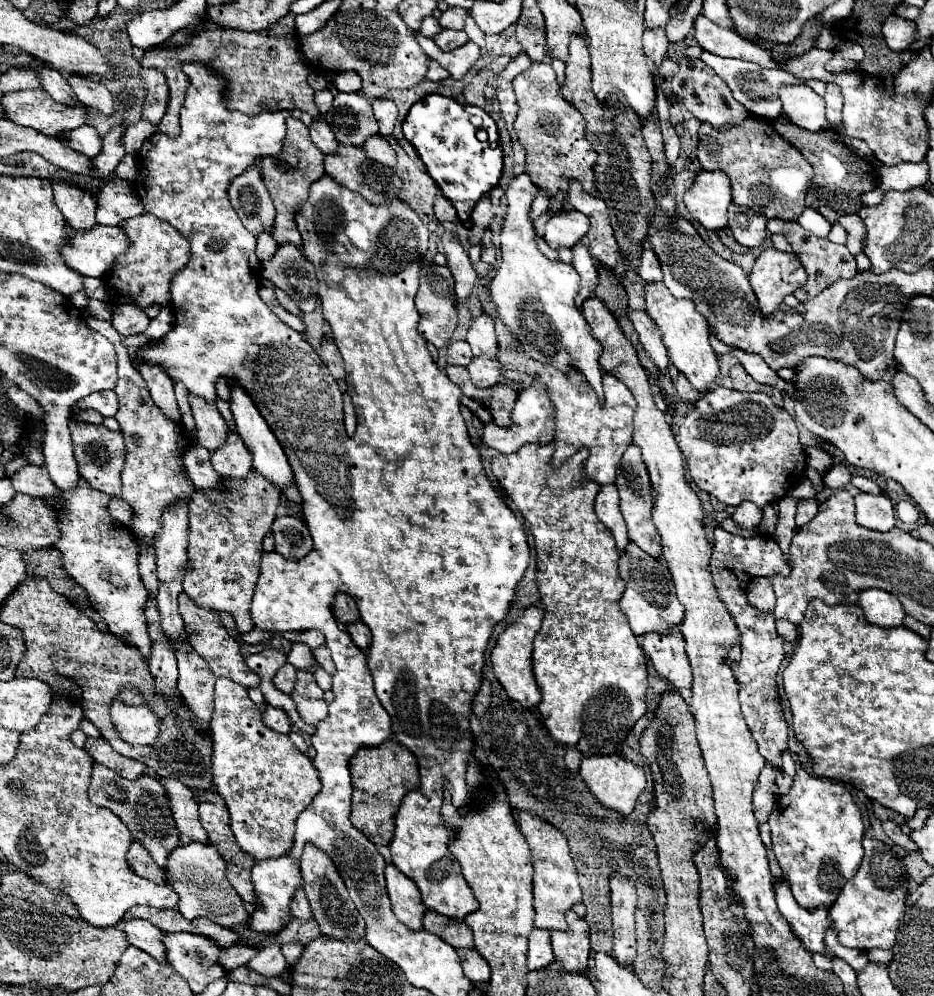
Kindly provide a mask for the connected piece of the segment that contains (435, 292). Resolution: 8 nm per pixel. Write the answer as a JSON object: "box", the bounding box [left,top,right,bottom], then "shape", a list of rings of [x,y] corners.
{"box":[415,263,457,349],"shape":[[[435,263],[423,265],[421,267],[421,285],[415,295],[415,305],[421,315],[419,321],[419,335],[433,343],[437,349],[445,347],[451,333],[455,331],[457,325],[457,311],[455,311],[455,291],[453,291],[453,275],[449,267],[439,267]]]}

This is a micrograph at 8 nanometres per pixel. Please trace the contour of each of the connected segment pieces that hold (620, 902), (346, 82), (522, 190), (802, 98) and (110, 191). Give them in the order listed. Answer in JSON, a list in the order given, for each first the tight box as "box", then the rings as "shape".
[{"box":[611,873,637,967],"shape":[[[621,873],[611,875],[611,915],[615,931],[615,959],[627,967],[635,959],[635,909],[637,889]]]},{"box":[333,71,361,93],"shape":[[[345,71],[337,75],[333,83],[339,93],[357,93],[361,89],[361,77],[355,71]]]},{"box":[489,175,603,395],"shape":[[[517,175],[507,187],[507,213],[501,225],[501,267],[489,285],[491,301],[495,303],[497,315],[505,329],[519,339],[529,359],[555,369],[577,367],[589,379],[597,395],[603,395],[599,353],[601,343],[593,337],[591,327],[583,313],[575,305],[577,295],[577,273],[571,263],[551,261],[539,249],[535,241],[535,227],[531,219],[531,203],[539,187],[529,175]]]},{"box":[781,83,829,131],"shape":[[[799,83],[795,85],[795,89],[793,85],[781,87],[781,103],[783,103],[783,113],[797,127],[803,127],[809,131],[829,129],[829,123],[825,117],[825,99],[817,95],[809,85]]]},{"box":[97,181,143,225],"shape":[[[107,181],[97,195],[97,221],[101,225],[121,225],[121,221],[141,215],[143,211],[135,185],[129,181]]]}]

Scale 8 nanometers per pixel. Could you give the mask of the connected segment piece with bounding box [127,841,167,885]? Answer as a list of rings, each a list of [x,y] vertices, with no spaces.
[[[133,841],[127,851],[127,863],[139,877],[145,877],[145,879],[159,883],[159,885],[167,883],[165,871],[157,863],[153,863],[153,859],[149,859],[149,853],[137,841]]]

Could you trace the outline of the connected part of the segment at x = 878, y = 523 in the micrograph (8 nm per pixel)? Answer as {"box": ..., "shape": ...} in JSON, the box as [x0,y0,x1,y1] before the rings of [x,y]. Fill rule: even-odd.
{"box":[855,493,895,531],"shape":[[[859,493],[855,495],[855,515],[857,523],[865,529],[875,531],[891,531],[895,527],[895,509],[887,495],[869,495]]]}

